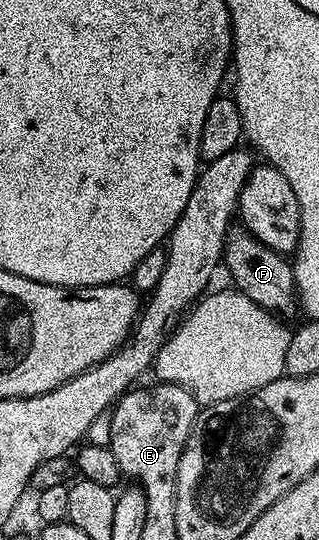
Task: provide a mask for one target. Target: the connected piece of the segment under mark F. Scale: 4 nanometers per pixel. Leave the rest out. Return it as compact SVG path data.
M233 223L226 231L224 240L223 268L232 272L232 281L239 292L254 299L267 313L275 313L288 319L295 309L298 309L298 294L296 280L292 270L292 261L285 254L266 247L242 223Z

